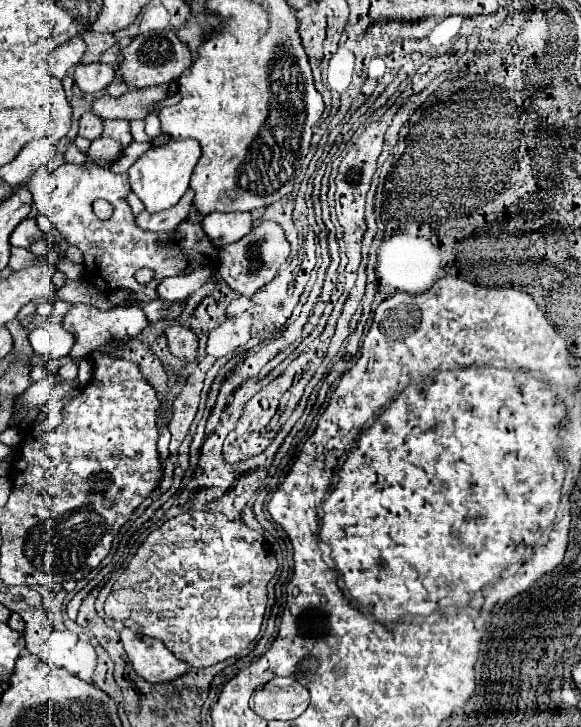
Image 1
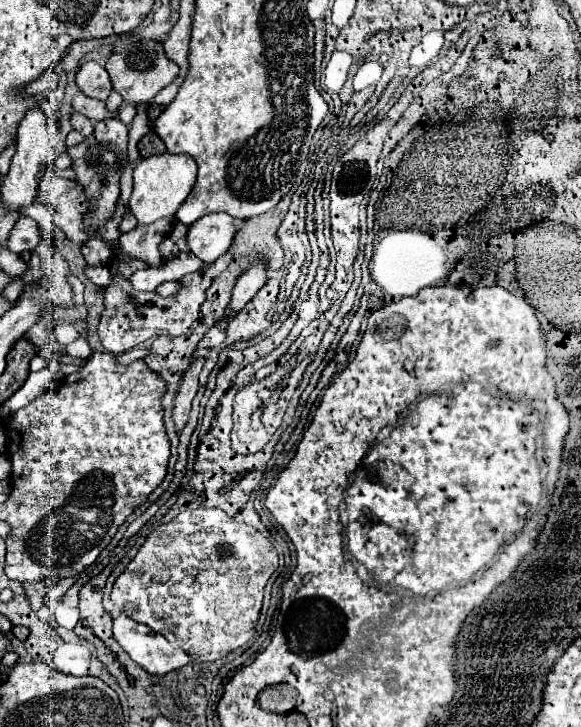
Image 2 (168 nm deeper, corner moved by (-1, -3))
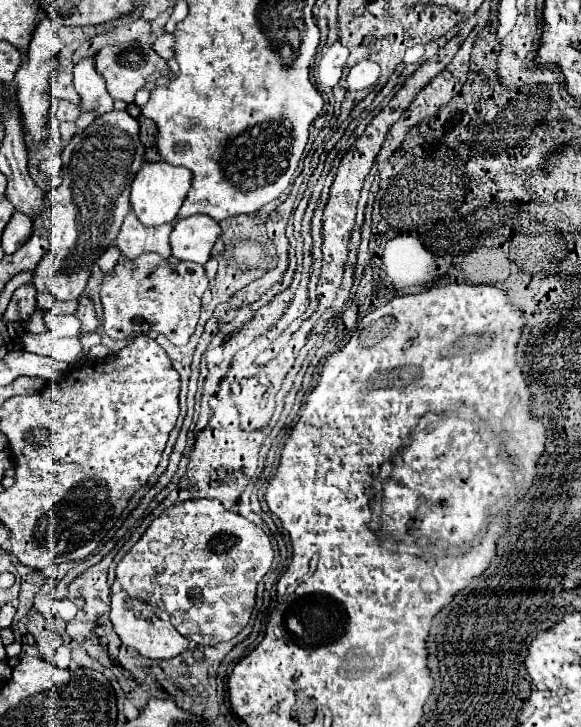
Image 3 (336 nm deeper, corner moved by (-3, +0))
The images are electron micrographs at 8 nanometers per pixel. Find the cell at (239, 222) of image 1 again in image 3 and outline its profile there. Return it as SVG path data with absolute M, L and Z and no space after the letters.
M207 215L179 219L171 233L171 253L181 261L205 265L221 235L221 225Z

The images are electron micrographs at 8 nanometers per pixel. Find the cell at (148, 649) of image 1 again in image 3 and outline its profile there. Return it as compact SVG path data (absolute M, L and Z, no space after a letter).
M121 591L111 595L111 623L113 631L119 635L123 645L133 647L147 659L173 659L189 647L189 641L183 639L171 623L165 623L159 617L155 617L147 603L139 603Z

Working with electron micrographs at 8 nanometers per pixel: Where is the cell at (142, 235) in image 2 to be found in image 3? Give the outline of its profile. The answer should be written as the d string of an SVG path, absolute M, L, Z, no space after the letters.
M145 253L137 259L119 257L111 273L105 273L99 299L103 307L103 331L123 341L133 333L157 331L173 345L187 345L201 313L201 297L209 289L209 279L199 264L181 261L175 267L159 253Z

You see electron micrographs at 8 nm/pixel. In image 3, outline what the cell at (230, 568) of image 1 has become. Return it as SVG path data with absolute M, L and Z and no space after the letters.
M191 499L165 509L149 525L145 535L119 561L115 577L129 597L149 603L159 619L169 621L193 645L207 647L229 641L247 627L255 607L257 585L271 569L273 557L273 545L261 527L239 513L227 511L221 501Z

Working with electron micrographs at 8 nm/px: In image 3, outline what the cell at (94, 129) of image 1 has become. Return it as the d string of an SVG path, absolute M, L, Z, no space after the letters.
M53 99L53 105L51 107L53 107L55 119L59 119L59 121L71 121L71 123L75 123L79 119L79 115L81 115L79 107L75 103L71 103L71 101Z

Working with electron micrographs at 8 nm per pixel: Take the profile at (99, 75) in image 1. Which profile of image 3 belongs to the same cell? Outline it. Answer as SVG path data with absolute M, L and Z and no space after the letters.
M81 59L73 67L73 85L81 95L81 111L97 111L97 115L113 109L113 99L105 89L103 77L95 69L95 59Z

